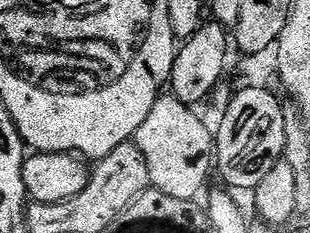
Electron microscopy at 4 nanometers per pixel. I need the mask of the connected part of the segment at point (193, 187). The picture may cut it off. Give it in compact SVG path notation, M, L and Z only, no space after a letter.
M164 94L159 101L149 110L149 118L141 122L136 130L133 143L139 147L141 154L145 154L145 162L149 166L149 178L151 188L161 194L169 194L169 198L185 198L194 201L195 195L202 190L213 176L213 165L215 164L215 132L198 116L196 109L190 104L183 104L175 96Z

